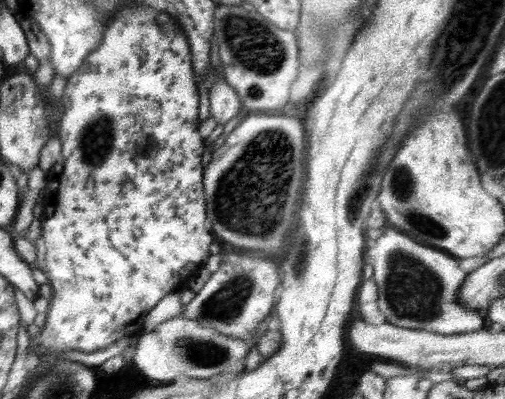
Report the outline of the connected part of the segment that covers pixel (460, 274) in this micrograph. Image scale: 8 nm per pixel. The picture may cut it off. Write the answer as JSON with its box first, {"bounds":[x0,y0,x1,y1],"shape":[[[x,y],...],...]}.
{"bounds":[367,228,485,334],"shape":[[[384,228],[383,235],[375,242],[371,242],[367,255],[373,258],[373,282],[378,288],[378,309],[383,313],[387,322],[414,330],[425,330],[438,334],[464,334],[483,329],[485,321],[475,309],[460,303],[458,292],[467,279],[467,273],[459,267],[458,259],[445,254],[441,250],[431,248],[413,241],[411,237],[403,235],[403,231]]]}

